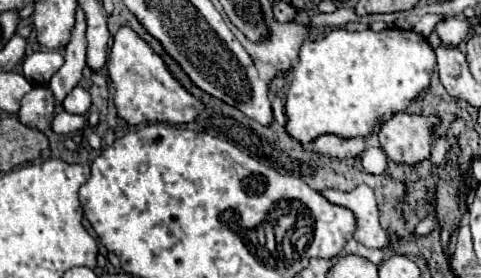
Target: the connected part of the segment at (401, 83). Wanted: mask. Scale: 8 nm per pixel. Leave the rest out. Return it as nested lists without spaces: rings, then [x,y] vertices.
[[[332,29],[324,39],[306,41],[298,63],[292,67],[286,95],[286,131],[308,147],[316,137],[332,133],[344,139],[368,137],[376,123],[406,111],[408,105],[430,85],[436,55],[430,43],[416,31],[346,31]]]

